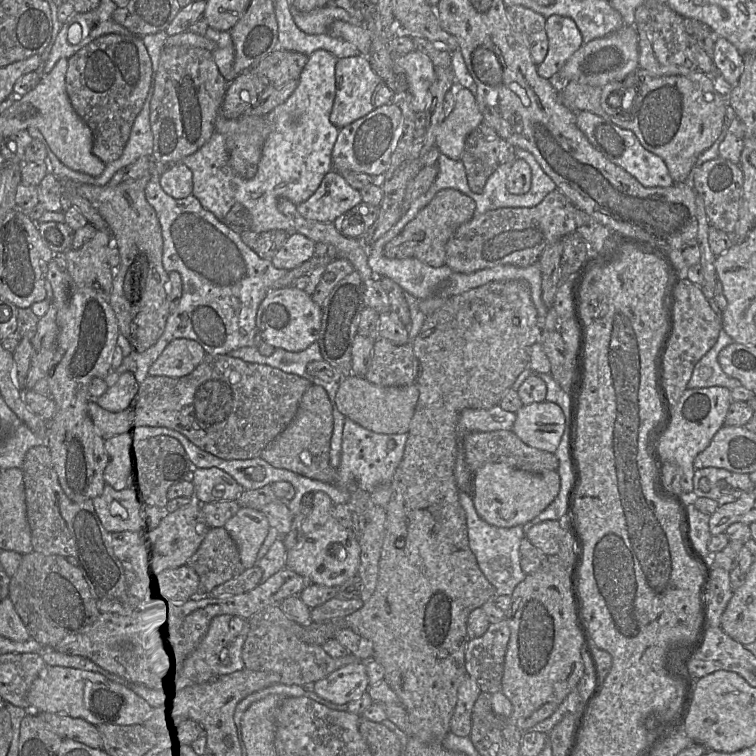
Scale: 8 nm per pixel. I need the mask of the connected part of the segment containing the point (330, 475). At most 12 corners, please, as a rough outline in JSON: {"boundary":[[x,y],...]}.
{"boundary":[[312,384],[261,452],[275,468],[336,484],[332,403]]}

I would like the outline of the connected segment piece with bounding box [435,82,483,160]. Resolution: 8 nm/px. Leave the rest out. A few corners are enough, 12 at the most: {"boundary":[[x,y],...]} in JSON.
{"boundary":[[455,82],[455,107],[437,128],[436,147],[461,160],[483,116]]}

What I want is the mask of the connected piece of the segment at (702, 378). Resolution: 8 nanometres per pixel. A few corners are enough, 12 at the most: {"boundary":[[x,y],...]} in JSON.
{"boundary":[[722,328],[716,343],[695,365],[687,389],[742,386],[718,362],[733,342]]}

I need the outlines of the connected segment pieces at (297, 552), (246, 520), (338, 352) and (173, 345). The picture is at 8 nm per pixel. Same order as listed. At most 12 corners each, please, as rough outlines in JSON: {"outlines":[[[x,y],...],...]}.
{"outlines":[[[313,493],[285,566],[309,584],[338,587],[358,575],[359,537]],[[240,507],[224,528],[245,569],[269,532],[261,510]],[[358,271],[322,305],[323,359],[352,374],[352,344],[365,308]],[[186,338],[172,340],[150,376],[183,377],[205,358]]]}

